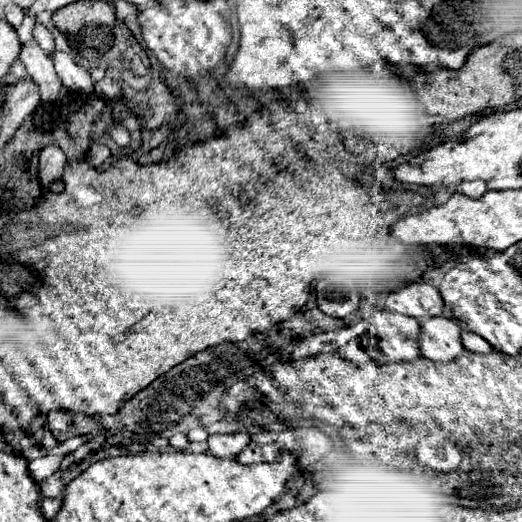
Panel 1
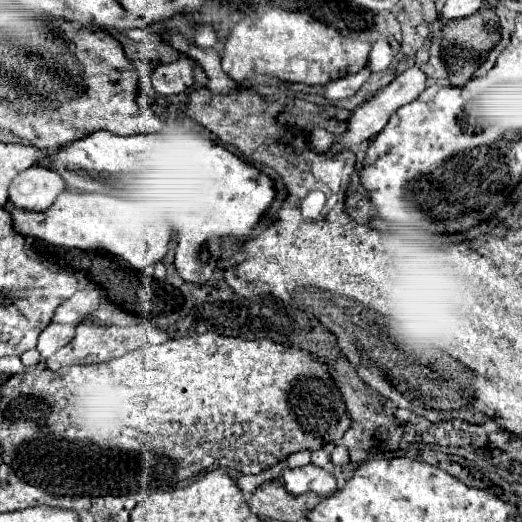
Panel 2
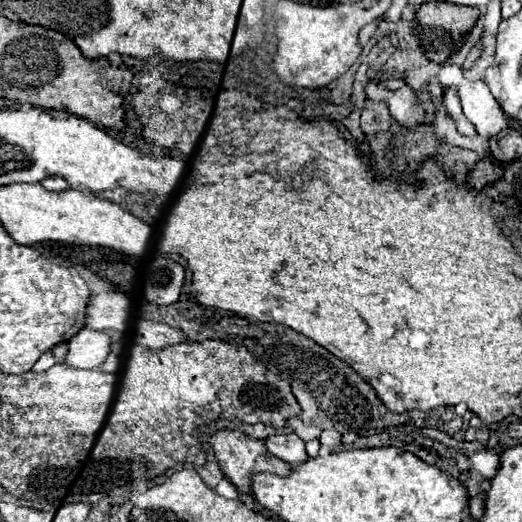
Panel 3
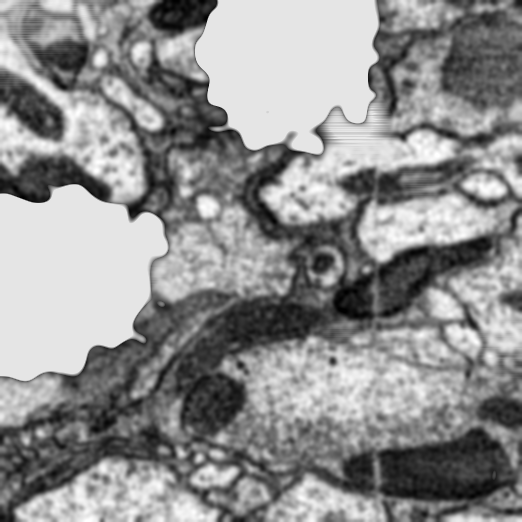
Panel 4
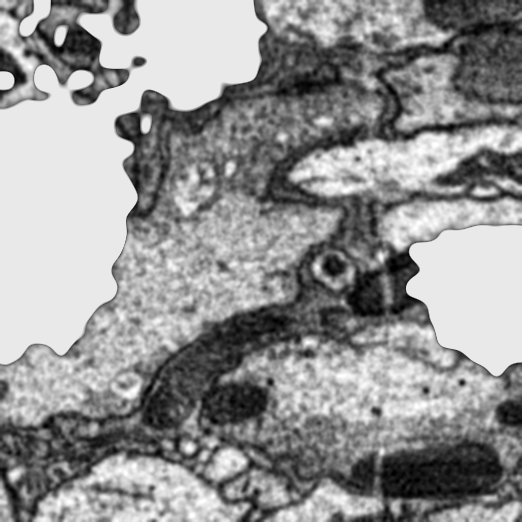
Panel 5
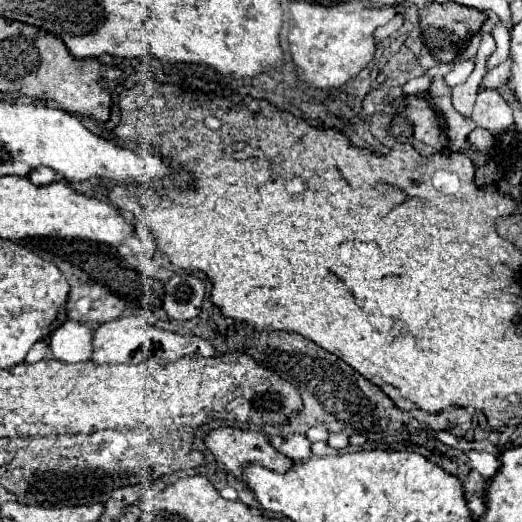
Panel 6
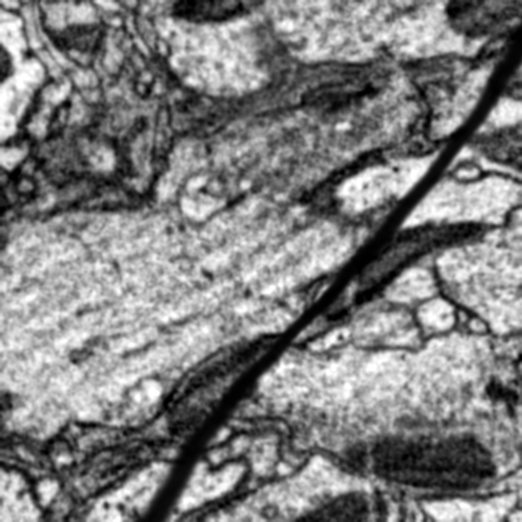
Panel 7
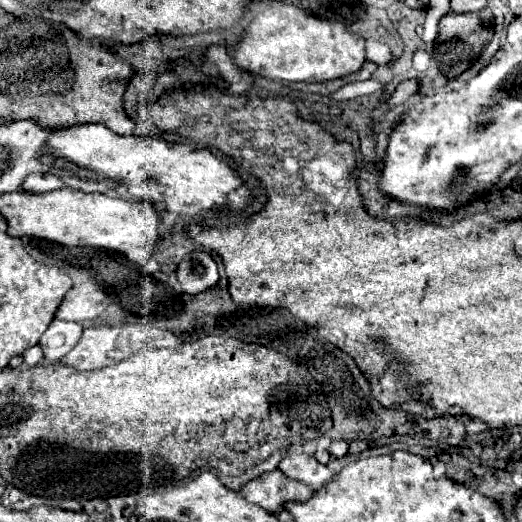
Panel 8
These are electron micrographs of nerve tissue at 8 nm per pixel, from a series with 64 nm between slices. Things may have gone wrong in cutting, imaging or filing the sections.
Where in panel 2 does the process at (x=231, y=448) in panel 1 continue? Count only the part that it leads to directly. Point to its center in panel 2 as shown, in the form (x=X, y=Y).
(x=307, y=478)

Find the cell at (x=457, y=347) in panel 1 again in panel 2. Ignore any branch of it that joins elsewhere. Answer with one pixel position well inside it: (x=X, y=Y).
(x=54, y=337)

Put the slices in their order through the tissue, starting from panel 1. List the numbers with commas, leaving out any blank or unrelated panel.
1, 6, 3, 7, 5, 8, 4, 2

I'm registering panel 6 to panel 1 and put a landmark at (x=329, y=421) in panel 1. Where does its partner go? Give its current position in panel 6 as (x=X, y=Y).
(x=194, y=417)

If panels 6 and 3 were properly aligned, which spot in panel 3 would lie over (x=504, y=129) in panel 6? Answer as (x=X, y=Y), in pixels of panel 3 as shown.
(x=494, y=125)

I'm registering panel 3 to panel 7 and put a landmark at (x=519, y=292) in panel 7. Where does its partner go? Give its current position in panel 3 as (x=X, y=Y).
(x=0, y=325)

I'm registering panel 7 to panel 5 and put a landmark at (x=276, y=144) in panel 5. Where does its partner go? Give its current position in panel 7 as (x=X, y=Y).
(x=302, y=160)

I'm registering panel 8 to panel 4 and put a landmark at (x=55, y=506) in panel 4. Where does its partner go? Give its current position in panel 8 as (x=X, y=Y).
(x=466, y=506)

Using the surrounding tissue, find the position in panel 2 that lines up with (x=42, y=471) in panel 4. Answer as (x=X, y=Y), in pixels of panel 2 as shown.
(x=479, y=471)

